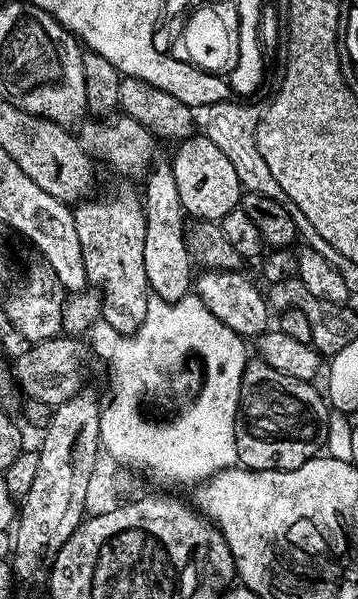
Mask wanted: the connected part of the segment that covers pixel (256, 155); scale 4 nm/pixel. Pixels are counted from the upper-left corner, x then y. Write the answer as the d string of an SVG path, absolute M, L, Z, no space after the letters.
M227 100L217 102L211 106L205 107L206 127L204 133L207 138L232 160L232 168L236 168L236 176L240 180L243 191L260 196L272 196L272 200L277 202L286 202L286 193L280 184L276 184L276 176L268 169L268 164L264 164L264 156L260 156L258 145L256 144L256 132L258 131L258 122L262 118L262 110L259 107L249 106L251 104L246 100Z

